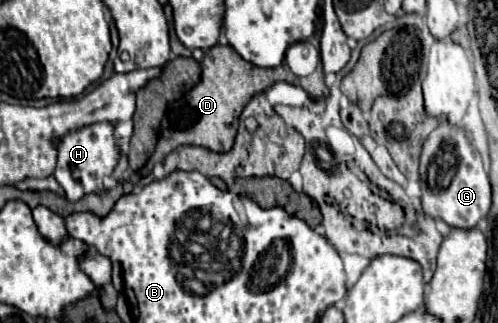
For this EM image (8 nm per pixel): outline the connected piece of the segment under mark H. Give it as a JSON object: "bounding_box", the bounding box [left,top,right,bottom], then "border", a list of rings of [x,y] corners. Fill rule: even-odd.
{"bounding_box":[54,121,122,201],"border":[[[102,121],[102,123],[94,123],[94,125],[86,125],[82,129],[70,131],[64,137],[54,141],[54,147],[58,151],[54,177],[70,201],[80,201],[84,195],[104,191],[102,179],[112,175],[114,167],[120,161],[120,153],[122,153],[114,131],[116,131],[114,123]]]}

